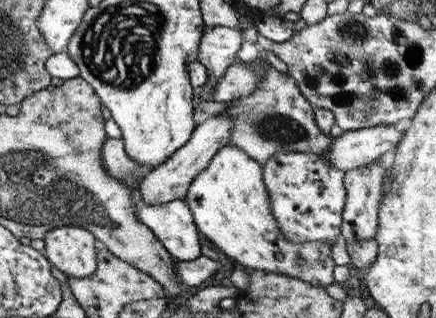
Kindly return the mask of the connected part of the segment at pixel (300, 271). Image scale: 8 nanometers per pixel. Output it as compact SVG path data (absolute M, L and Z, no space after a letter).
M232 145L221 148L207 168L191 182L184 198L198 230L227 256L243 266L275 273L327 287L334 283L331 243L325 241L289 241L273 215L269 192L263 183L263 169L255 159Z

